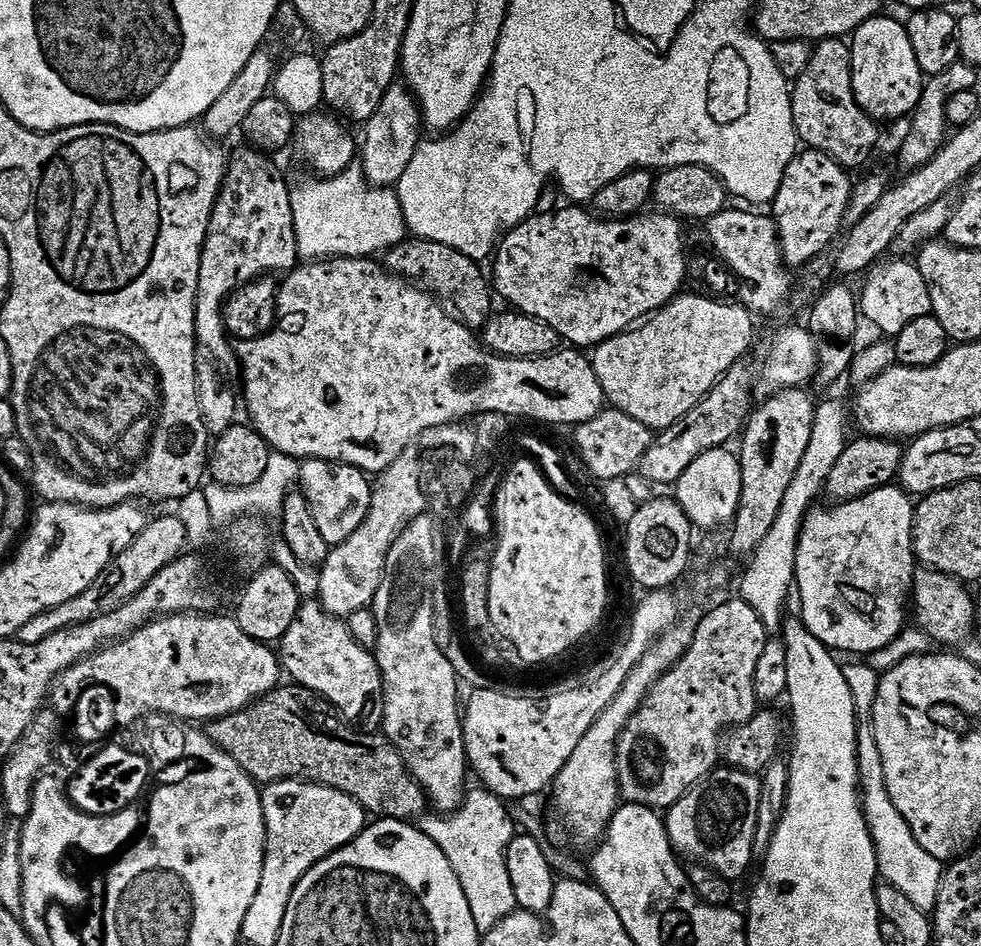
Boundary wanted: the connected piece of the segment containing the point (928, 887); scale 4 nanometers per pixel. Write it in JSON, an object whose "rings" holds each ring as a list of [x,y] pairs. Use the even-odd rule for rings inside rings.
{"rings":[[[888,772],[874,778],[860,776],[855,781],[854,789],[864,821],[867,823],[867,830],[875,845],[879,877],[887,885],[904,894],[918,911],[923,914],[934,912],[944,872],[939,869],[930,875],[924,873],[926,867],[931,866],[931,859],[914,838],[906,818],[902,817],[904,812],[900,813],[900,804],[892,800],[892,788],[888,788]]]}

